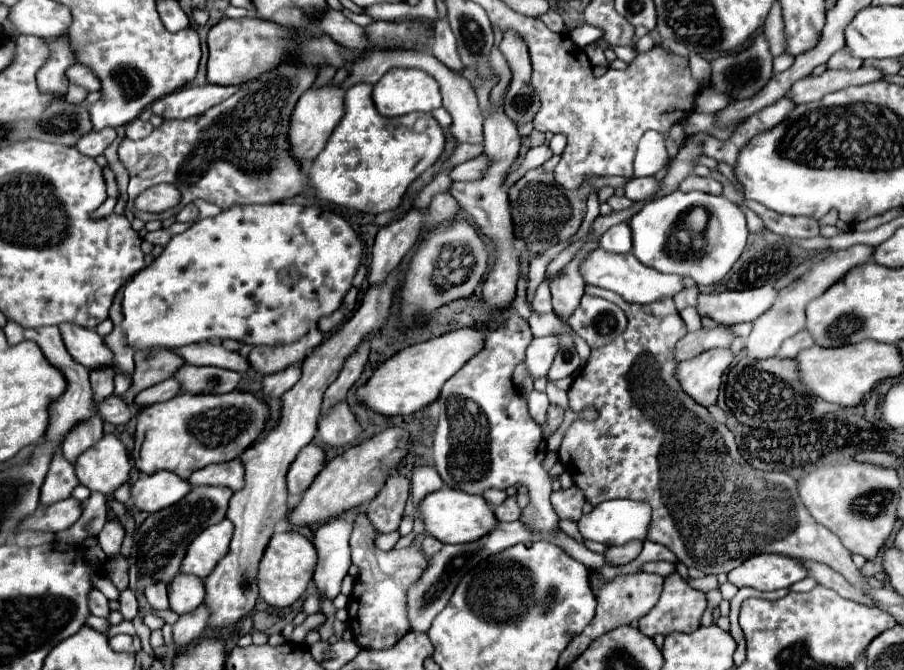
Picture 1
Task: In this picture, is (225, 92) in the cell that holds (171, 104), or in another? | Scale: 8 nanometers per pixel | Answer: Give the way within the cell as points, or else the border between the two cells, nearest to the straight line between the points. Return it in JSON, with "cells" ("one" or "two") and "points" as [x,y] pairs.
{"cells":"one","points":[[203,93]]}

